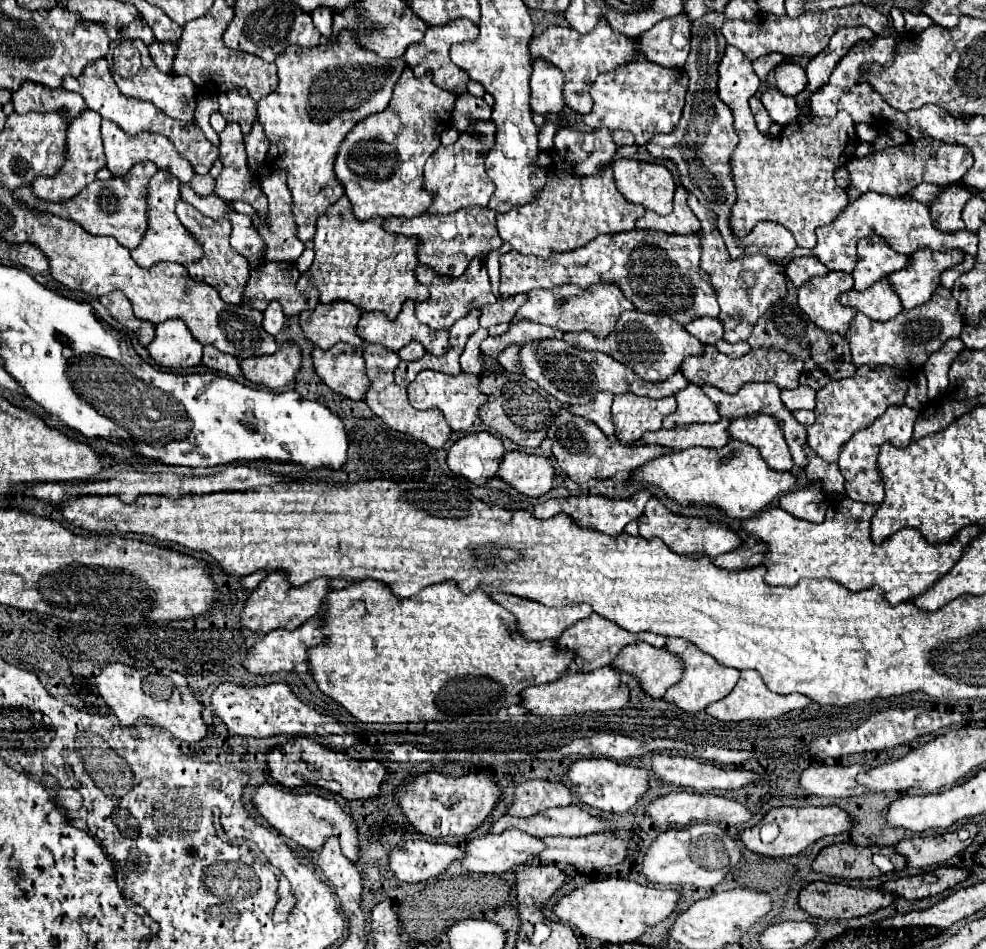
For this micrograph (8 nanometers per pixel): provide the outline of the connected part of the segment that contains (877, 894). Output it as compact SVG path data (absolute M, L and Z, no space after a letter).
M814 881L798 895L798 905L812 917L850 919L890 905L896 897L878 889L856 889L842 883Z

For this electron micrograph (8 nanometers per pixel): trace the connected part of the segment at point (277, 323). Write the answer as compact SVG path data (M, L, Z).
M272 301L272 303L268 305L268 309L264 311L264 321L262 321L264 329L266 329L270 335L276 335L276 333L282 329L284 321L286 321L286 315L284 315L284 311L282 311L282 305L280 305L278 301Z

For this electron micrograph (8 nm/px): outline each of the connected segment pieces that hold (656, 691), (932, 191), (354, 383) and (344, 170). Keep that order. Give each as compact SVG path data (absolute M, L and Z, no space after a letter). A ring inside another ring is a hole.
M648 643L626 645L612 661L612 667L636 675L642 683L642 689L652 697L662 697L668 687L678 683L684 675L684 663L680 655Z
M920 185L920 187L916 187L916 189L910 193L910 197L912 197L912 199L916 199L916 201L920 201L920 203L930 205L930 203L934 201L934 197L938 195L938 191L940 191L940 187L932 187L932 185Z
M338 343L326 351L320 347L314 347L312 361L318 377L332 391L354 401L364 399L370 387L370 379L364 369L360 347L352 347L344 343Z
M408 67L402 71L394 95L388 107L382 113L370 115L360 121L344 139L338 157L336 157L336 177L342 181L346 189L346 197L354 207L354 215L358 219L372 219L372 217L416 217L426 213L426 209L434 203L434 195L424 189L424 175L422 167L430 153L434 151L434 143L440 143L440 131L452 125L450 113L454 107L456 95L450 91L442 91L438 85L432 83L432 75L416 77Z

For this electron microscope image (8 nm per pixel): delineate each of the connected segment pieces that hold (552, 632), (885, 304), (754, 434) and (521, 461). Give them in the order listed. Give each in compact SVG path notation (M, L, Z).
M492 593L490 597L496 603L500 603L504 609L508 609L512 615L516 615L520 633L532 641L558 639L566 627L594 613L588 603L554 609L554 607L544 607L542 603L522 599L516 595L508 595L508 593Z
M882 277L880 281L876 281L872 287L864 289L864 291L852 289L852 291L840 295L840 303L850 305L856 311L862 311L864 315L868 315L870 319L876 319L876 321L888 321L904 309L900 297L896 295L896 291L892 289L892 285L888 283L886 277Z
M756 413L756 415L746 415L742 419L734 419L728 427L728 433L734 439L758 447L768 467L776 471L790 471L794 467L794 459L784 439L782 425L774 415Z
M510 451L500 459L498 475L516 487L516 491L538 497L552 489L554 463L544 455Z

